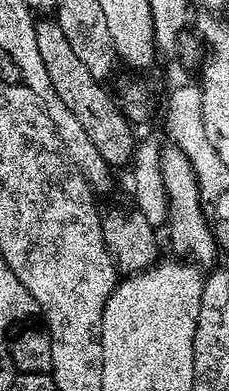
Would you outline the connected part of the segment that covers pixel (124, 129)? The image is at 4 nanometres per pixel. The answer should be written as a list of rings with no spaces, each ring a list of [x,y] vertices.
[[[38,20],[35,24],[35,39],[39,39],[39,55],[47,66],[47,75],[51,75],[51,83],[55,86],[59,99],[63,99],[63,103],[79,118],[79,123],[86,129],[91,143],[99,147],[99,155],[107,159],[110,167],[128,166],[135,152],[135,129],[126,119],[114,94],[112,97],[104,89],[106,86],[96,81],[91,71],[87,71],[86,65],[75,56],[71,43],[67,43],[67,35],[63,35],[63,27],[59,27],[56,20]]]

